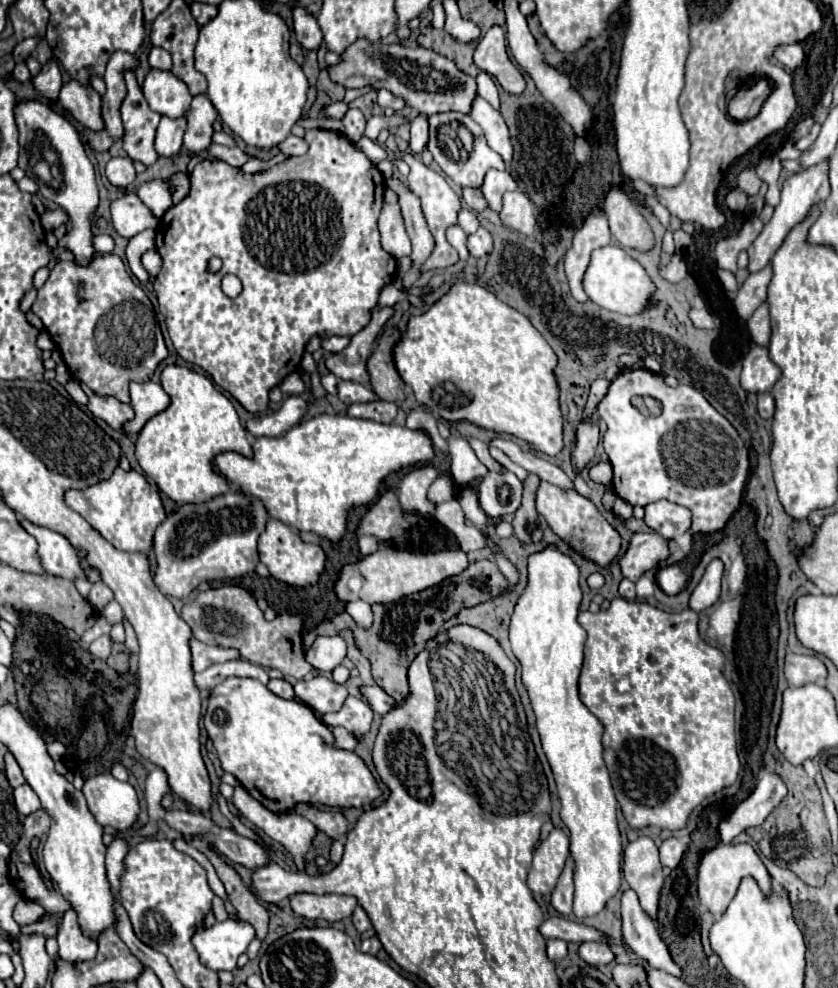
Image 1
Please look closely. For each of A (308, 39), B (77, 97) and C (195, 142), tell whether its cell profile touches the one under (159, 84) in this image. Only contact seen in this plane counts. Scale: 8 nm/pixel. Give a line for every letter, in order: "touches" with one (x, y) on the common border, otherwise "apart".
A: apart
B: apart
C: touches (188, 107)

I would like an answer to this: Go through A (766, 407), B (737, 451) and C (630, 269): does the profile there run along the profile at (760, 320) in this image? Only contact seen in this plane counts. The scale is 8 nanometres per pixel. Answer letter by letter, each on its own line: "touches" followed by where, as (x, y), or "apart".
A: apart
B: apart
C: apart

